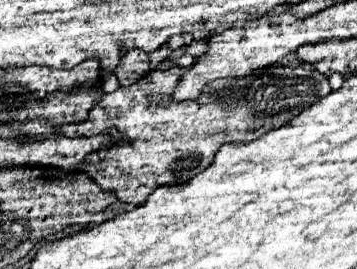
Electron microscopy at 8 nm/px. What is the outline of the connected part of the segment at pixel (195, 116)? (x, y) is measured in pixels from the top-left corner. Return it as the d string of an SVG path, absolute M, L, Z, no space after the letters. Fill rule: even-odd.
M186 67L150 71L134 85L106 93L102 101L92 107L84 123L64 125L60 129L66 137L90 137L100 133L114 137L114 145L108 147L102 163L86 167L86 173L98 187L112 191L124 203L142 205L156 187L186 183L212 163L212 155L216 155L220 145L260 139L266 131L278 129L300 109L306 109L330 93L328 79L314 69L268 67L252 71L246 77L220 79L214 83L214 91L204 89L202 97L194 101L174 103L172 93L186 71ZM124 135L128 137L126 145ZM116 139L122 139L122 143L116 143Z

